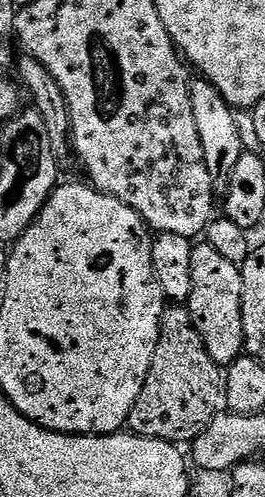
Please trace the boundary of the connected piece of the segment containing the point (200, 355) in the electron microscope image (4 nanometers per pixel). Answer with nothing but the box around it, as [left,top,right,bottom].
[128,304,222,447]

